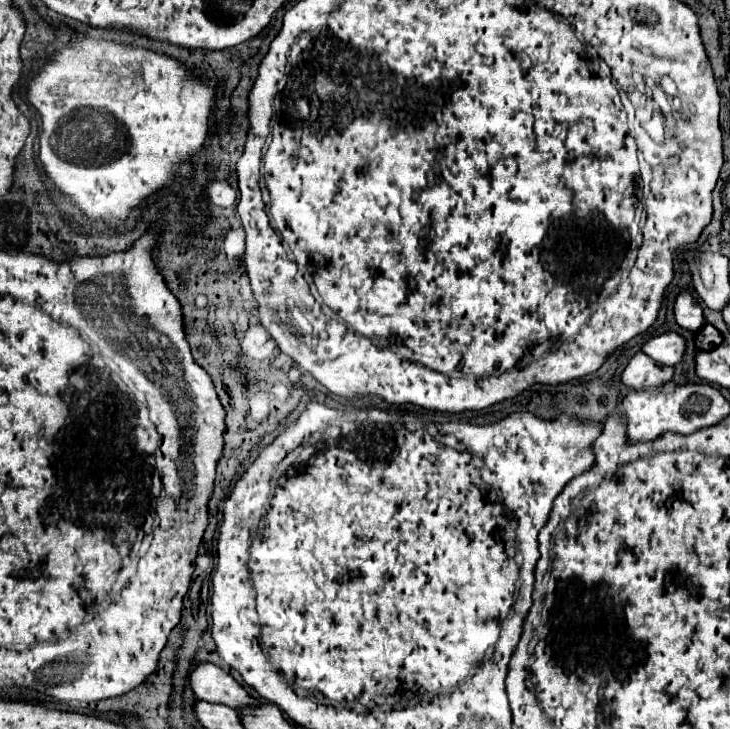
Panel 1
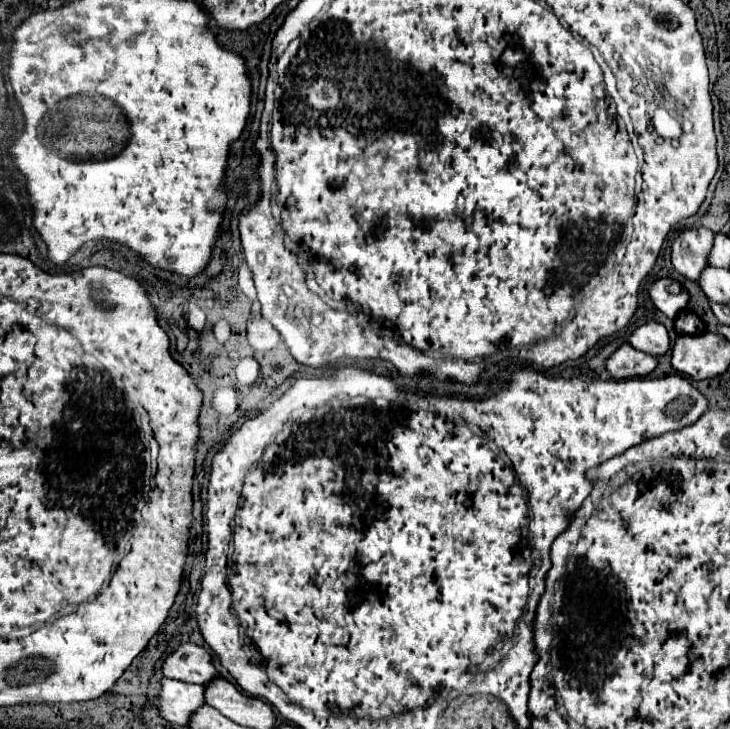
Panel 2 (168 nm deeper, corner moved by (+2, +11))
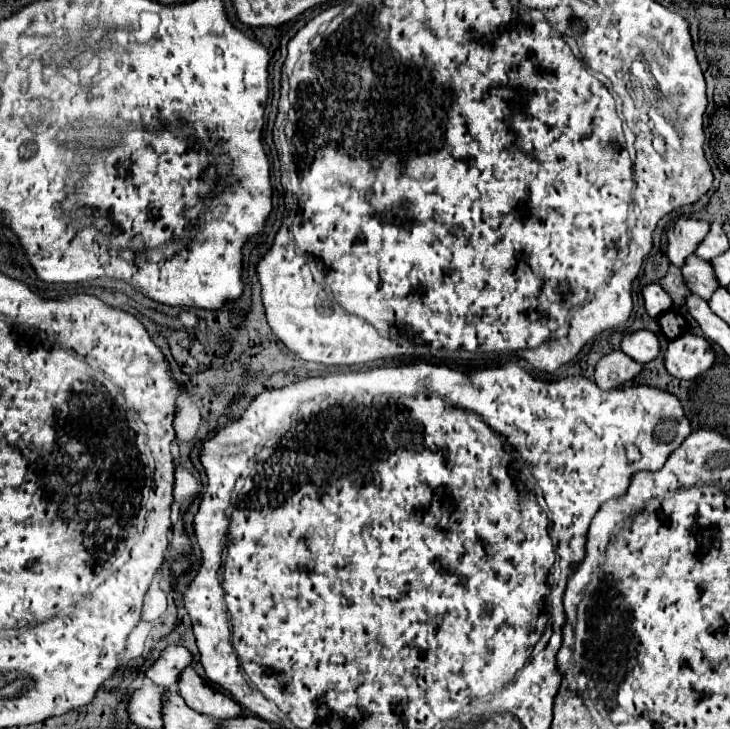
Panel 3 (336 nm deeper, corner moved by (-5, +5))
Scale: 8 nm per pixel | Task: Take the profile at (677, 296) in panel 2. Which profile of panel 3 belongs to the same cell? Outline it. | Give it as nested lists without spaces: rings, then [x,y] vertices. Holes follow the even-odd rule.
[[[652,283],[648,287],[644,287],[642,291],[642,297],[644,297],[644,307],[646,307],[646,313],[650,317],[660,317],[662,313],[670,311],[674,301],[672,297],[658,285],[658,283]]]

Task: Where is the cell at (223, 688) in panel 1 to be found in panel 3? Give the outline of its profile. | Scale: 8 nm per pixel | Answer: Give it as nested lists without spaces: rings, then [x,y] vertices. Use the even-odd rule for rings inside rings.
[[[166,647],[160,659],[146,669],[146,675],[162,687],[174,687],[174,683],[180,679],[180,673],[190,667],[192,661],[194,657],[186,647]]]

